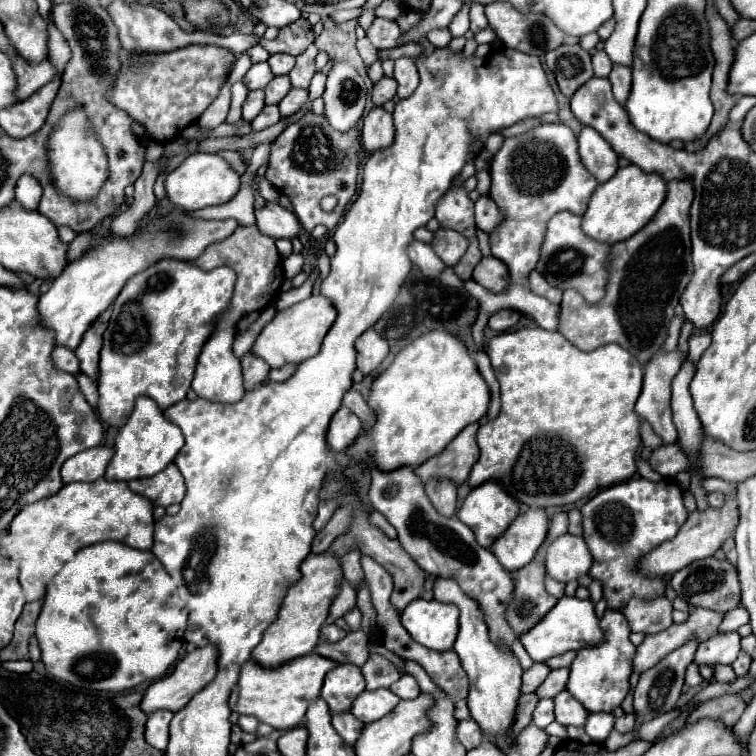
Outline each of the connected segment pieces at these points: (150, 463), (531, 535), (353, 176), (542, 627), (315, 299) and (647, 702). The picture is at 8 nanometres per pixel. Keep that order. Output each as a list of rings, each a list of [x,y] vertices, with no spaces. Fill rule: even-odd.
[[[138,398],[128,422],[120,428],[114,444],[114,456],[106,468],[106,480],[134,480],[148,478],[162,472],[184,446],[182,430],[164,418],[158,404],[152,398]]]
[[[528,510],[520,514],[510,528],[494,542],[492,552],[496,554],[502,568],[514,572],[526,566],[542,546],[548,534],[546,510]]]
[[[306,112],[298,122],[290,124],[270,146],[268,170],[266,178],[270,184],[284,192],[294,208],[294,214],[306,232],[312,232],[314,226],[324,224],[330,230],[338,226],[342,220],[346,206],[356,194],[358,186],[358,154],[362,146],[358,142],[358,130],[350,130],[346,134],[332,130],[324,116],[316,116]],[[328,194],[338,198],[338,206],[334,212],[322,212],[320,200]]]
[[[564,596],[558,600],[558,604],[542,618],[532,630],[520,636],[526,652],[534,662],[544,662],[552,656],[570,652],[570,650],[580,650],[588,646],[598,646],[604,642],[604,632],[600,628],[600,620],[594,612],[594,602],[592,600],[580,600],[576,596]]]
[[[322,294],[318,296],[310,296],[286,310],[276,312],[276,316],[262,328],[262,332],[258,334],[254,346],[252,346],[252,354],[262,358],[264,362],[268,362],[270,368],[282,368],[284,364],[300,364],[312,356],[318,354],[322,340],[326,336],[326,332],[330,330],[330,326],[336,320],[336,310],[334,306],[328,302],[328,298],[324,298]]]
[[[698,638],[688,640],[684,646],[676,648],[664,660],[660,660],[656,666],[652,666],[650,670],[646,670],[646,672],[640,674],[640,682],[638,682],[636,692],[634,692],[634,712],[642,714],[644,722],[650,722],[652,718],[656,718],[660,714],[666,714],[666,712],[670,712],[670,710],[676,708],[676,702],[678,702],[682,686],[684,686],[686,666],[692,662],[698,644],[700,644]]]

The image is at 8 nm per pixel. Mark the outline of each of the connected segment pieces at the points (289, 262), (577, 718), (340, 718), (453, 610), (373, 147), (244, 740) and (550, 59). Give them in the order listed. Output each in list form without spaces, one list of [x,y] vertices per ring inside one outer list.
[[[290,254],[288,258],[284,258],[284,276],[286,278],[294,278],[298,272],[302,272],[302,264],[304,264],[304,256],[302,254]]]
[[[562,690],[558,696],[554,696],[554,712],[556,722],[562,726],[584,726],[588,718],[588,710],[574,700],[566,690]]]
[[[346,712],[346,714],[332,714],[332,726],[336,728],[336,732],[338,732],[350,746],[356,744],[356,740],[360,738],[360,732],[362,732],[362,728],[364,728],[364,724],[362,724],[358,718],[354,718],[350,712]]]
[[[416,598],[402,610],[402,626],[418,644],[430,650],[450,650],[458,636],[458,608]]]
[[[376,106],[370,114],[364,116],[362,146],[364,146],[366,154],[374,154],[378,150],[392,146],[392,142],[394,142],[392,114],[388,114],[384,108]]]
[[[232,726],[232,744],[244,746],[244,744],[248,744],[248,742],[252,742],[252,740],[256,740],[256,734],[246,734],[246,732],[242,732],[238,726]]]
[[[578,44],[560,46],[558,50],[546,52],[546,64],[554,72],[562,94],[568,98],[594,76],[590,54]]]

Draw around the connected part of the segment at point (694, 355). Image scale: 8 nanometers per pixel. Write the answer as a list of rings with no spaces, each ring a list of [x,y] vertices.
[[[704,332],[704,334],[700,334],[700,336],[692,336],[692,338],[688,340],[688,344],[690,344],[690,358],[692,358],[694,362],[698,362],[698,358],[702,356],[702,352],[710,346],[710,340],[712,340],[712,334],[710,334],[710,332]]]

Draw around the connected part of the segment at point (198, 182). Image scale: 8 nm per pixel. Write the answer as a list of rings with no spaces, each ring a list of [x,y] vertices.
[[[190,154],[180,166],[170,170],[164,180],[166,196],[168,200],[180,208],[180,210],[200,210],[206,206],[224,204],[234,198],[234,194],[240,190],[240,176],[230,168],[230,164],[220,158],[218,154]]]

